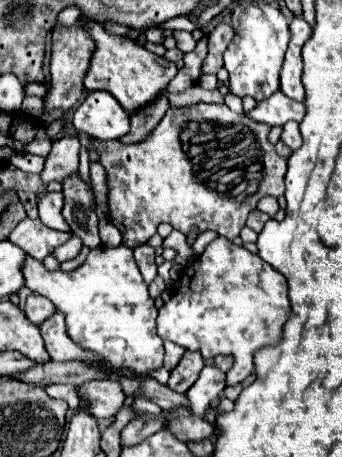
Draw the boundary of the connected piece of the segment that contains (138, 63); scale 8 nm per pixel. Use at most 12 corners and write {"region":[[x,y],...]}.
{"region":[[99,22],[83,80],[129,112],[167,92],[177,66]]}

